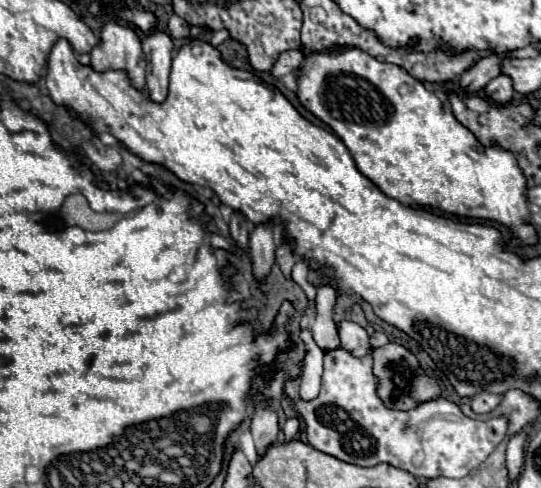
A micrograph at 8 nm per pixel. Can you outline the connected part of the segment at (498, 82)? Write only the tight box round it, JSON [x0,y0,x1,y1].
[484,74,514,104]

